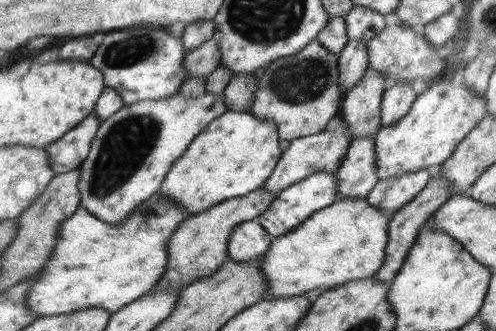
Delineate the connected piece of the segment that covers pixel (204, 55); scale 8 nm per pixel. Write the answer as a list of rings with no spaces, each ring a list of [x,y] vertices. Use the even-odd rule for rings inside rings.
[[[210,37],[202,46],[185,54],[183,67],[185,80],[188,78],[203,78],[211,74],[221,64],[220,49],[214,37]]]

